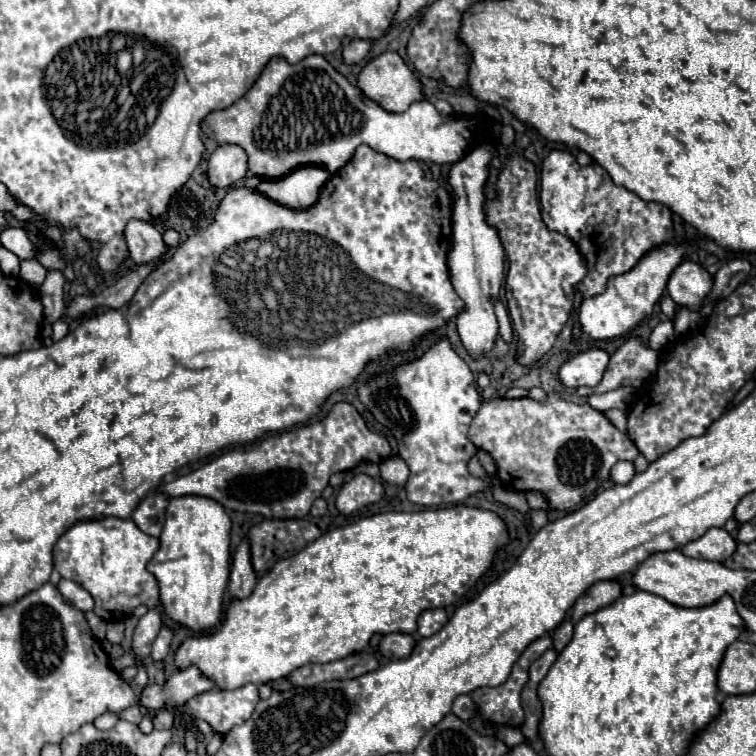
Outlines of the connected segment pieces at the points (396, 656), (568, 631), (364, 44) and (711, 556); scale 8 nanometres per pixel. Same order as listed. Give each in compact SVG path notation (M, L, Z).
M393 632L393 634L387 634L381 644L379 644L379 652L385 656L385 658L391 658L391 660L403 660L411 654L415 646L415 638L413 634L405 634L405 632Z
M565 620L557 630L555 630L555 636L553 636L553 644L555 644L555 650L561 652L567 642L573 638L573 620Z
M357 38L357 40L347 42L347 44L343 46L343 62L345 62L347 66L361 62L361 60L367 56L369 48L371 48L371 44L369 44L367 40L359 40L359 38Z
M711 528L701 538L687 542L681 552L691 558L703 558L713 562L723 562L735 550L735 540L723 528Z

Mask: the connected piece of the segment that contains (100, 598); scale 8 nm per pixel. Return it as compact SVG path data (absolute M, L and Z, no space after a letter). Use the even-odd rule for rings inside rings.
M127 518L87 520L71 526L53 548L55 570L69 580L77 580L95 600L95 612L105 622L117 622L129 616L137 606L157 608L159 582L147 572L147 562L159 550L159 540L141 532L137 524ZM121 612L121 614L111 614Z

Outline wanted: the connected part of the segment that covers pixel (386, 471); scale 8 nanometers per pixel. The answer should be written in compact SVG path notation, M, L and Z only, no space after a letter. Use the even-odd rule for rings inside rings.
M391 456L381 462L381 478L391 484L403 486L409 478L409 468L401 456Z

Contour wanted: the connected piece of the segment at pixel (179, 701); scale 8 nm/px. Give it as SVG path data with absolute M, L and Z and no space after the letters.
M195 666L181 670L167 678L165 684L149 684L139 694L139 704L147 710L163 710L163 708L179 708L187 700L197 694L209 692L215 684L205 678Z

